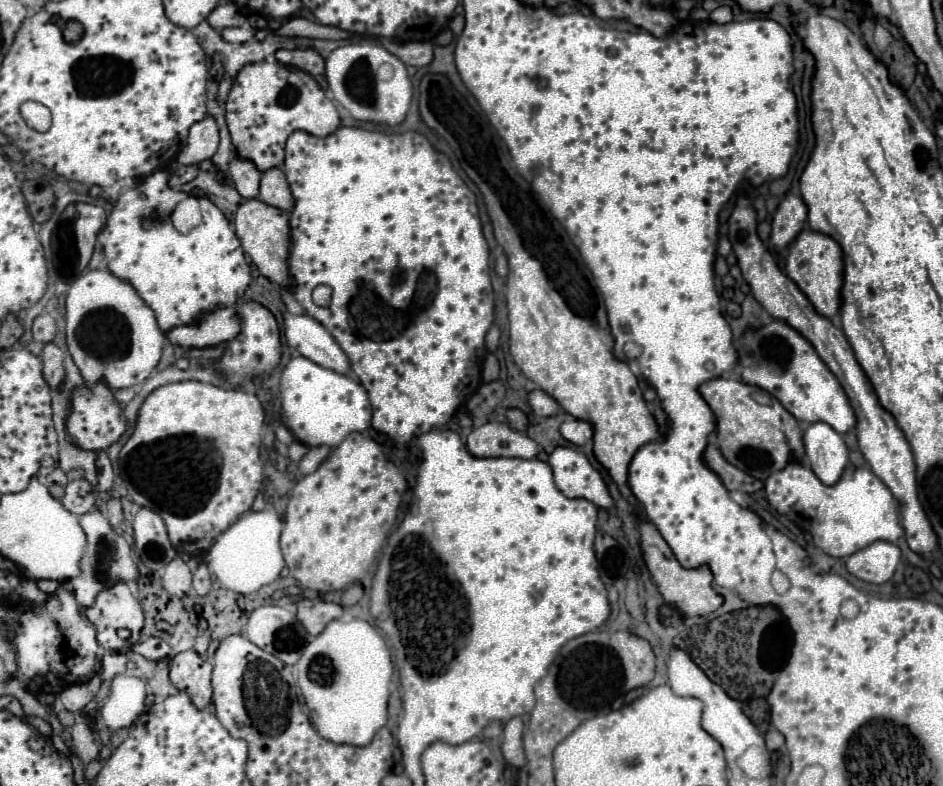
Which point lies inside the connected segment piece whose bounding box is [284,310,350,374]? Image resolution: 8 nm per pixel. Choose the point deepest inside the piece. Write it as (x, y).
(310, 338)

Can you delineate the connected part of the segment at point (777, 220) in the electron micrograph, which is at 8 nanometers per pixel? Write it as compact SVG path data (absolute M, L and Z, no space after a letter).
M786 192L786 196L780 202L780 206L776 208L776 214L772 220L770 240L776 250L786 248L798 236L798 232L804 228L806 214L808 214L808 208L806 208L804 200L792 192Z

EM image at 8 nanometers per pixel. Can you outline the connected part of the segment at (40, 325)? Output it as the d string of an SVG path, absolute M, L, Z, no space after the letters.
M42 314L34 320L34 326L32 326L34 340L46 344L46 342L54 340L54 332L56 332L56 326L54 326L54 318L50 314Z

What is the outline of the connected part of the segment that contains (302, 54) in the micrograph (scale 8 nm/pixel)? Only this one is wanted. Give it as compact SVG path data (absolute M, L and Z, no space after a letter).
M296 48L296 50L278 50L276 60L286 66L294 66L298 70L304 70L316 78L320 86L326 86L324 76L324 58L314 48Z

